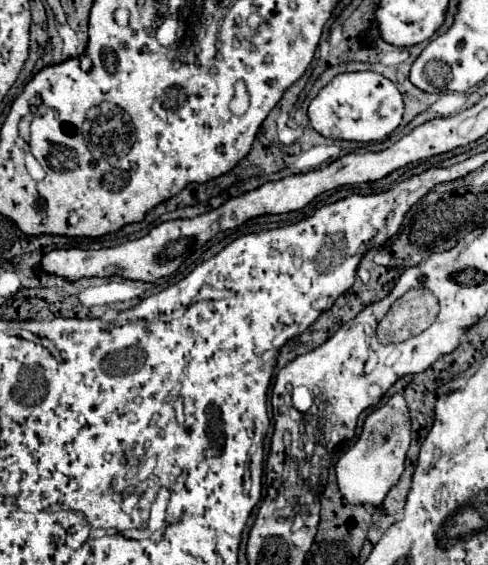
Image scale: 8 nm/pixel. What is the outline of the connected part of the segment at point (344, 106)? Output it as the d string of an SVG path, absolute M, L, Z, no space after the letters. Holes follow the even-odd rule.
M374 71L342 73L340 77L346 77L346 79L334 77L310 101L308 105L310 127L324 137L346 141L377 142L388 137L402 121L402 97L396 85L388 81L384 75L378 75ZM346 81L350 81L348 87L346 87ZM342 93L344 93L344 101L342 101ZM386 115L388 119L384 119Z

